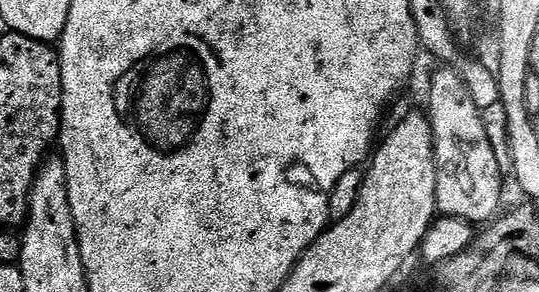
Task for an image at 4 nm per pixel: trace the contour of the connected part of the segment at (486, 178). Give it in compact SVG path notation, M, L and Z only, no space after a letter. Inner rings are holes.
M453 68L438 69L438 73L429 81L427 108L437 160L437 208L447 217L458 217L470 223L485 223L502 208L503 162L495 157L483 127L481 111L472 102L463 79Z

